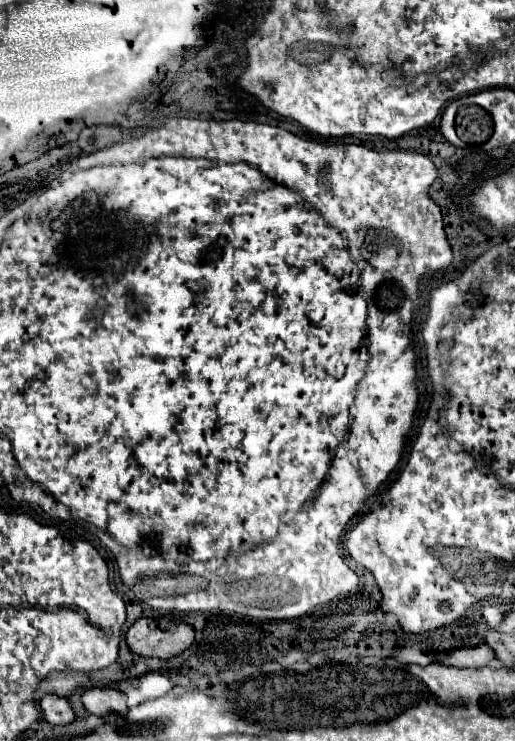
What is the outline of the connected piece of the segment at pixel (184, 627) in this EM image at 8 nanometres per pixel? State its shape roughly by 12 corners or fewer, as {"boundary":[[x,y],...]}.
{"boundary":[[139,618],[125,642],[133,654],[173,658],[193,642],[185,622],[159,630]]}

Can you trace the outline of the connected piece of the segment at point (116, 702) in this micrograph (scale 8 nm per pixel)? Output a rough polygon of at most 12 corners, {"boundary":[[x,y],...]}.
{"boundary":[[91,688],[81,696],[87,712],[97,716],[127,714],[125,694]]}

